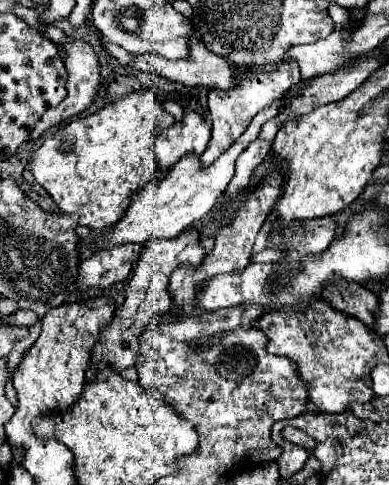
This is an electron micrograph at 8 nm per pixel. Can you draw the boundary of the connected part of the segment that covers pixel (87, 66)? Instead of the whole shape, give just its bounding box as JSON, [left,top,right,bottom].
[29,26,99,140]

